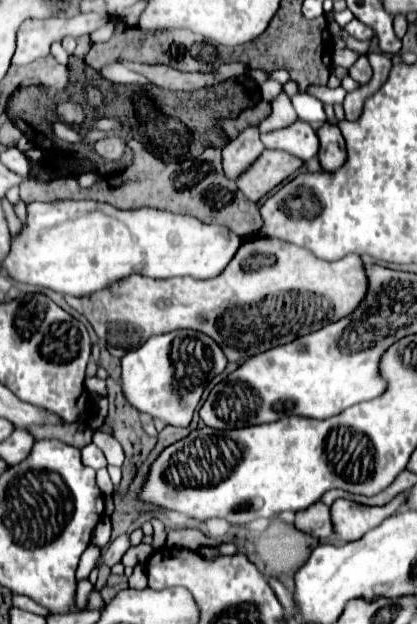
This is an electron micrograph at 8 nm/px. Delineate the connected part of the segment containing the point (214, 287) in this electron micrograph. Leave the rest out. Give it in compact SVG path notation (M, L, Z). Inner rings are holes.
M256 238L244 242L226 270L216 278L196 280L184 276L154 280L134 274L92 296L66 296L66 302L92 324L100 340L106 340L108 326L116 322L142 330L140 344L148 336L186 328L204 332L220 344L228 362L238 362L348 316L364 294L366 276L360 256L348 254L336 262L324 262L308 250L278 238Z

